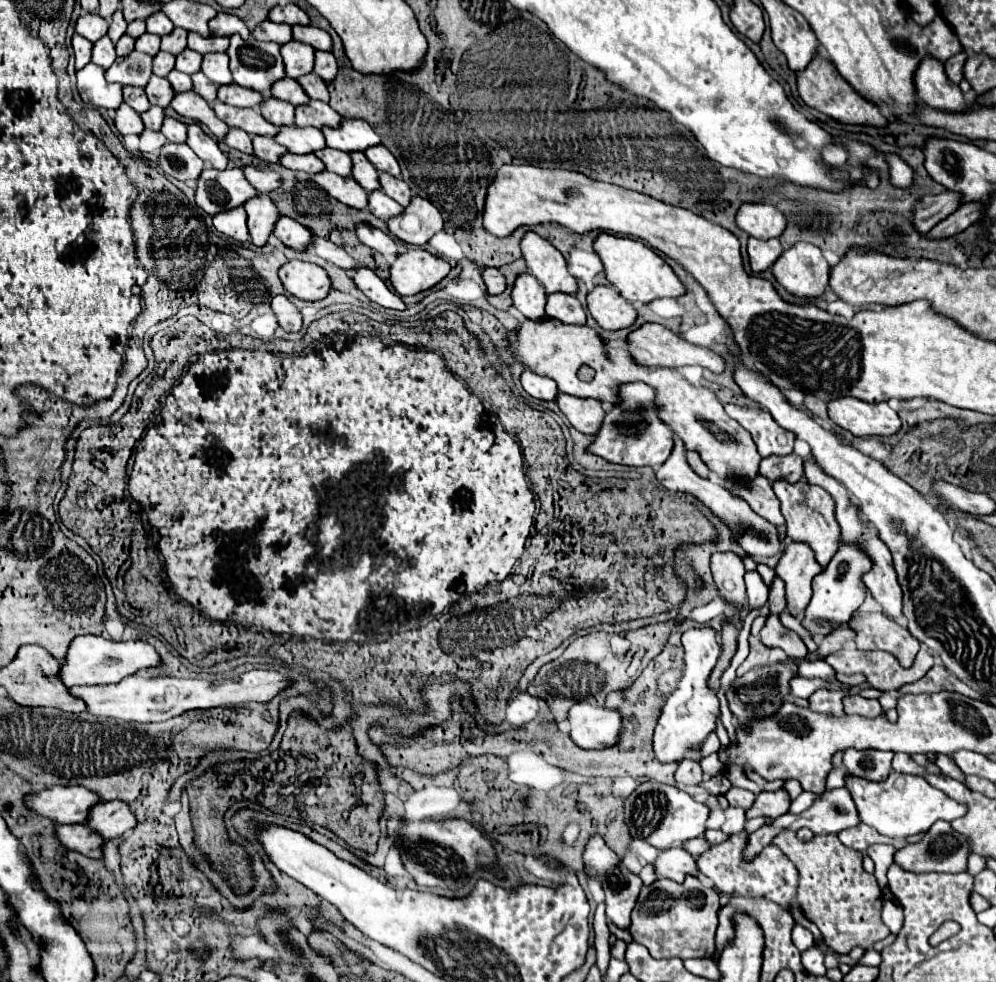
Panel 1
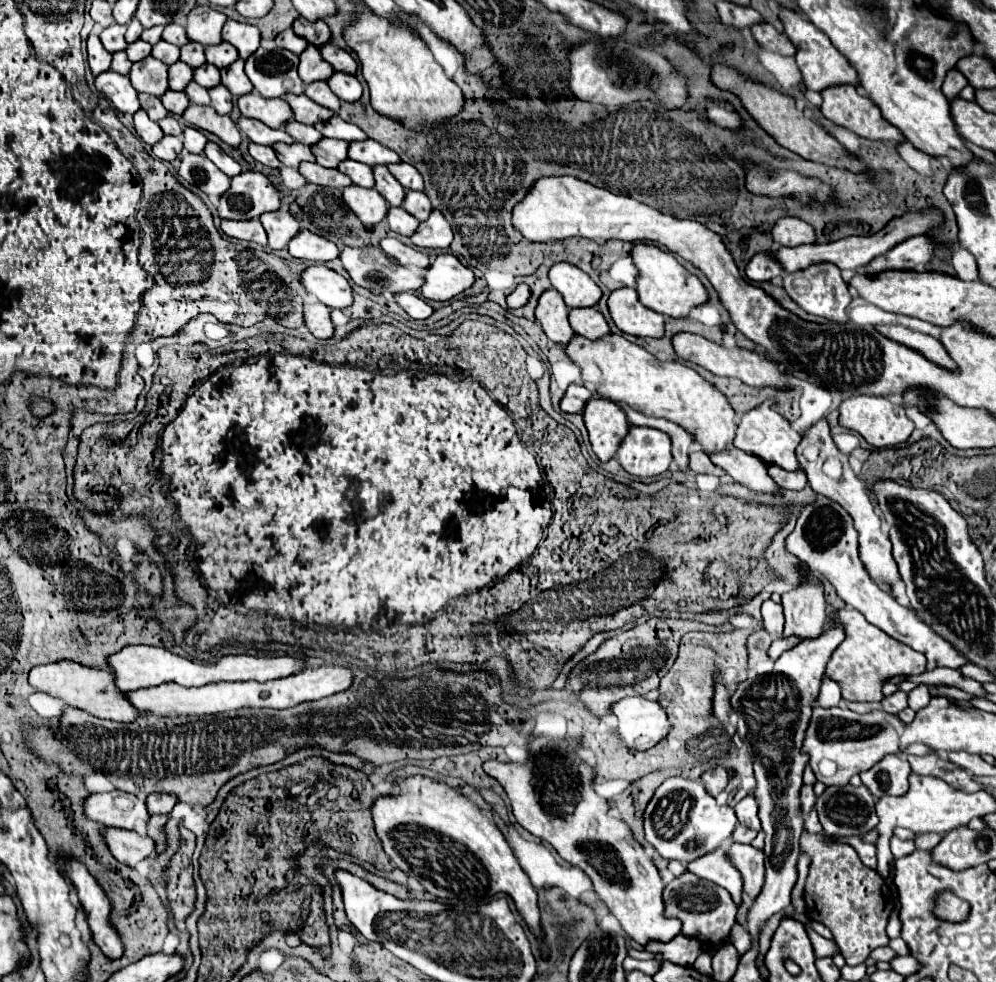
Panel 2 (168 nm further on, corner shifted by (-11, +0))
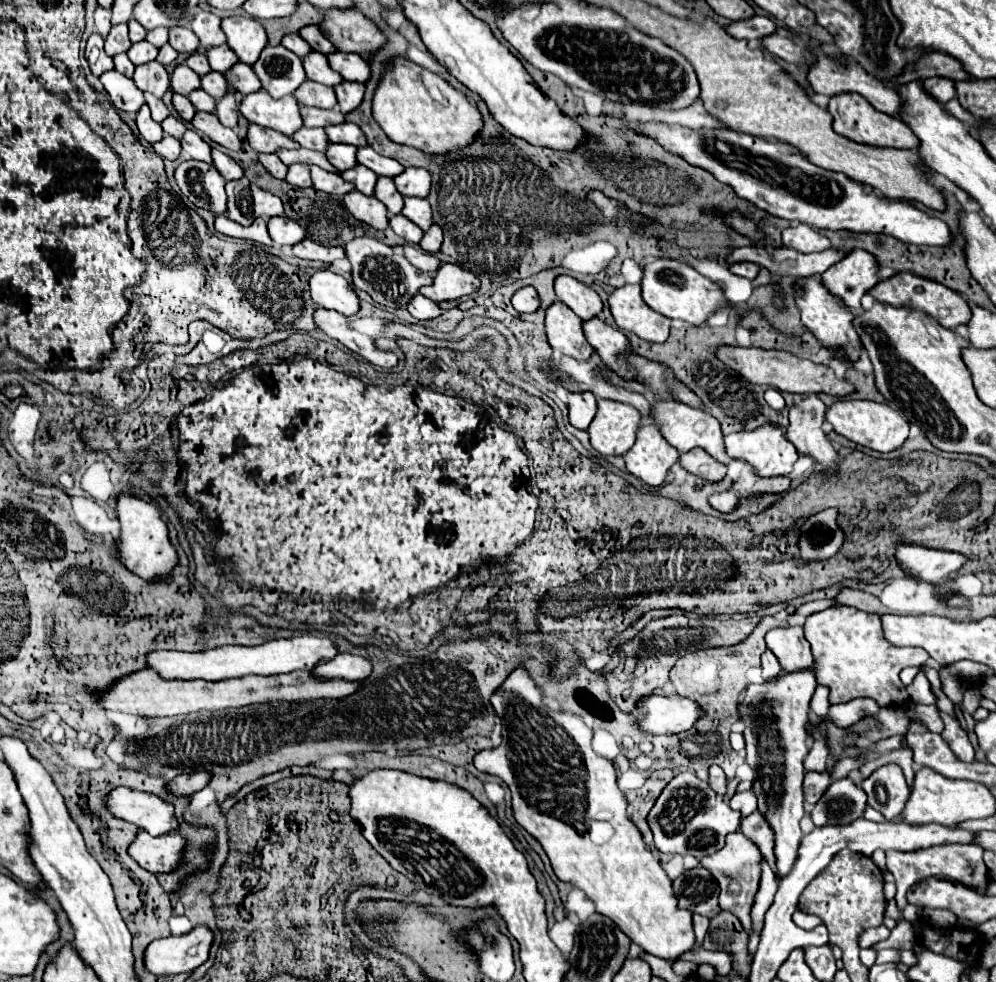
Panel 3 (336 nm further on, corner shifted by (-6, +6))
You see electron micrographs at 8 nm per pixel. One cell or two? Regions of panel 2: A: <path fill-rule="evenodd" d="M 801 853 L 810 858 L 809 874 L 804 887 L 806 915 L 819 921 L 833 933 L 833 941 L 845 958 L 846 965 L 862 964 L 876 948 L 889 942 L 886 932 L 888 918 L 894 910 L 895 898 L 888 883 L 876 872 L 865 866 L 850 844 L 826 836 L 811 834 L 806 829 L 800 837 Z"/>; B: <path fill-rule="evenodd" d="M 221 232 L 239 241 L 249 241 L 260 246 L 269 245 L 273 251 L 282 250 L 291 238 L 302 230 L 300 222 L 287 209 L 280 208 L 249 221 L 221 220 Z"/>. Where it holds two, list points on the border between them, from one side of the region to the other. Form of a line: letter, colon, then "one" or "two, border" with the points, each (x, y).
A: one
B: two, border (259, 217), (258, 219), (266, 234), (268, 244)

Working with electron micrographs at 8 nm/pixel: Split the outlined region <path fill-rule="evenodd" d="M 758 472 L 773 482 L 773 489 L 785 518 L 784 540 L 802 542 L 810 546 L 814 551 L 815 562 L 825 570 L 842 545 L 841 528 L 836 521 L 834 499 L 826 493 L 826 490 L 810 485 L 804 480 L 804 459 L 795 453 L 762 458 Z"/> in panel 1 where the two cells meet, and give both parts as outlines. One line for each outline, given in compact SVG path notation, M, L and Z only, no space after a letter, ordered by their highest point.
M795 453L781 457L775 455L762 458L758 472L770 482L798 483L804 480L804 459Z
M805 480L798 483L773 482L773 489L785 518L784 540L802 542L810 546L810 549L814 551L815 562L822 570L825 570L842 545L841 528L836 521L834 499L826 493L826 490L810 485Z

